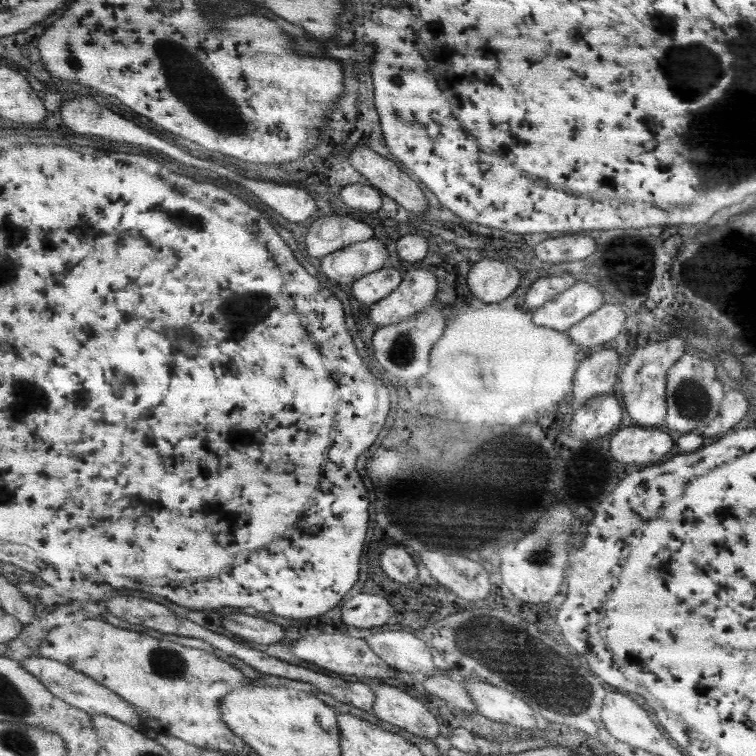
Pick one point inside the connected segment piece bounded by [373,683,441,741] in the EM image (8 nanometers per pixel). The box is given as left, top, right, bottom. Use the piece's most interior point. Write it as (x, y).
(392, 705)

